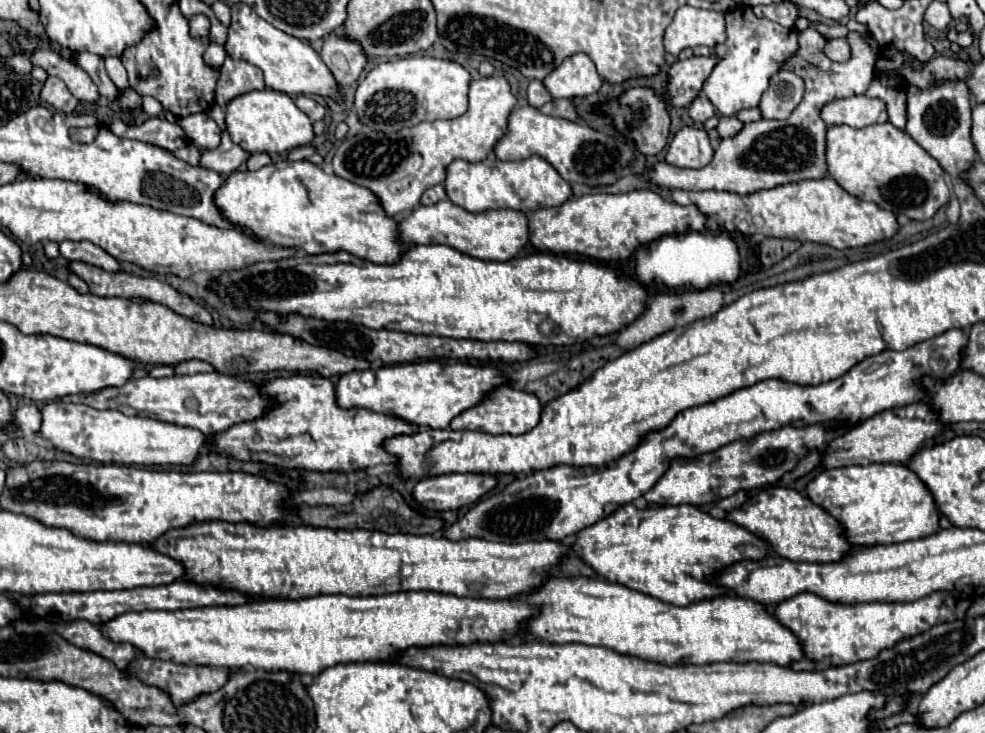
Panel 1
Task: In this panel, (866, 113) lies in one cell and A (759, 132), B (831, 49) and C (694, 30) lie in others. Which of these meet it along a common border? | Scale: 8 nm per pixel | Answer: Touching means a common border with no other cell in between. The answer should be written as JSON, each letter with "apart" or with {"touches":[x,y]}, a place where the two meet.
{"A":{"touches":[833,100]},"B":"apart","C":"apart"}

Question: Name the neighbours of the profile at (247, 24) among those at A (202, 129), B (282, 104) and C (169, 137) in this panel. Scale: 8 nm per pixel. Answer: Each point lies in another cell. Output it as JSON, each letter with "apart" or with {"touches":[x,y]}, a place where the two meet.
{"A":"apart","B":{"touches":[280,91]},"C":"apart"}

